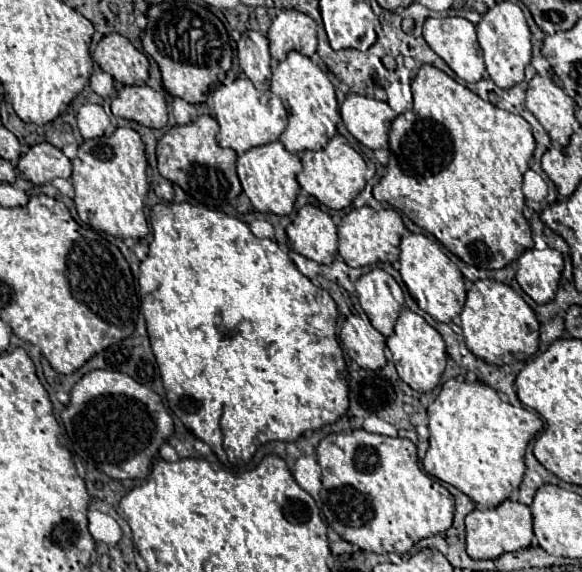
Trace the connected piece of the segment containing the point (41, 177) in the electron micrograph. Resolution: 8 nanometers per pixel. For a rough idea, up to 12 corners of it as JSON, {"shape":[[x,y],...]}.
{"shape":[[37,143],[17,167],[31,183],[71,177],[71,161]]}

